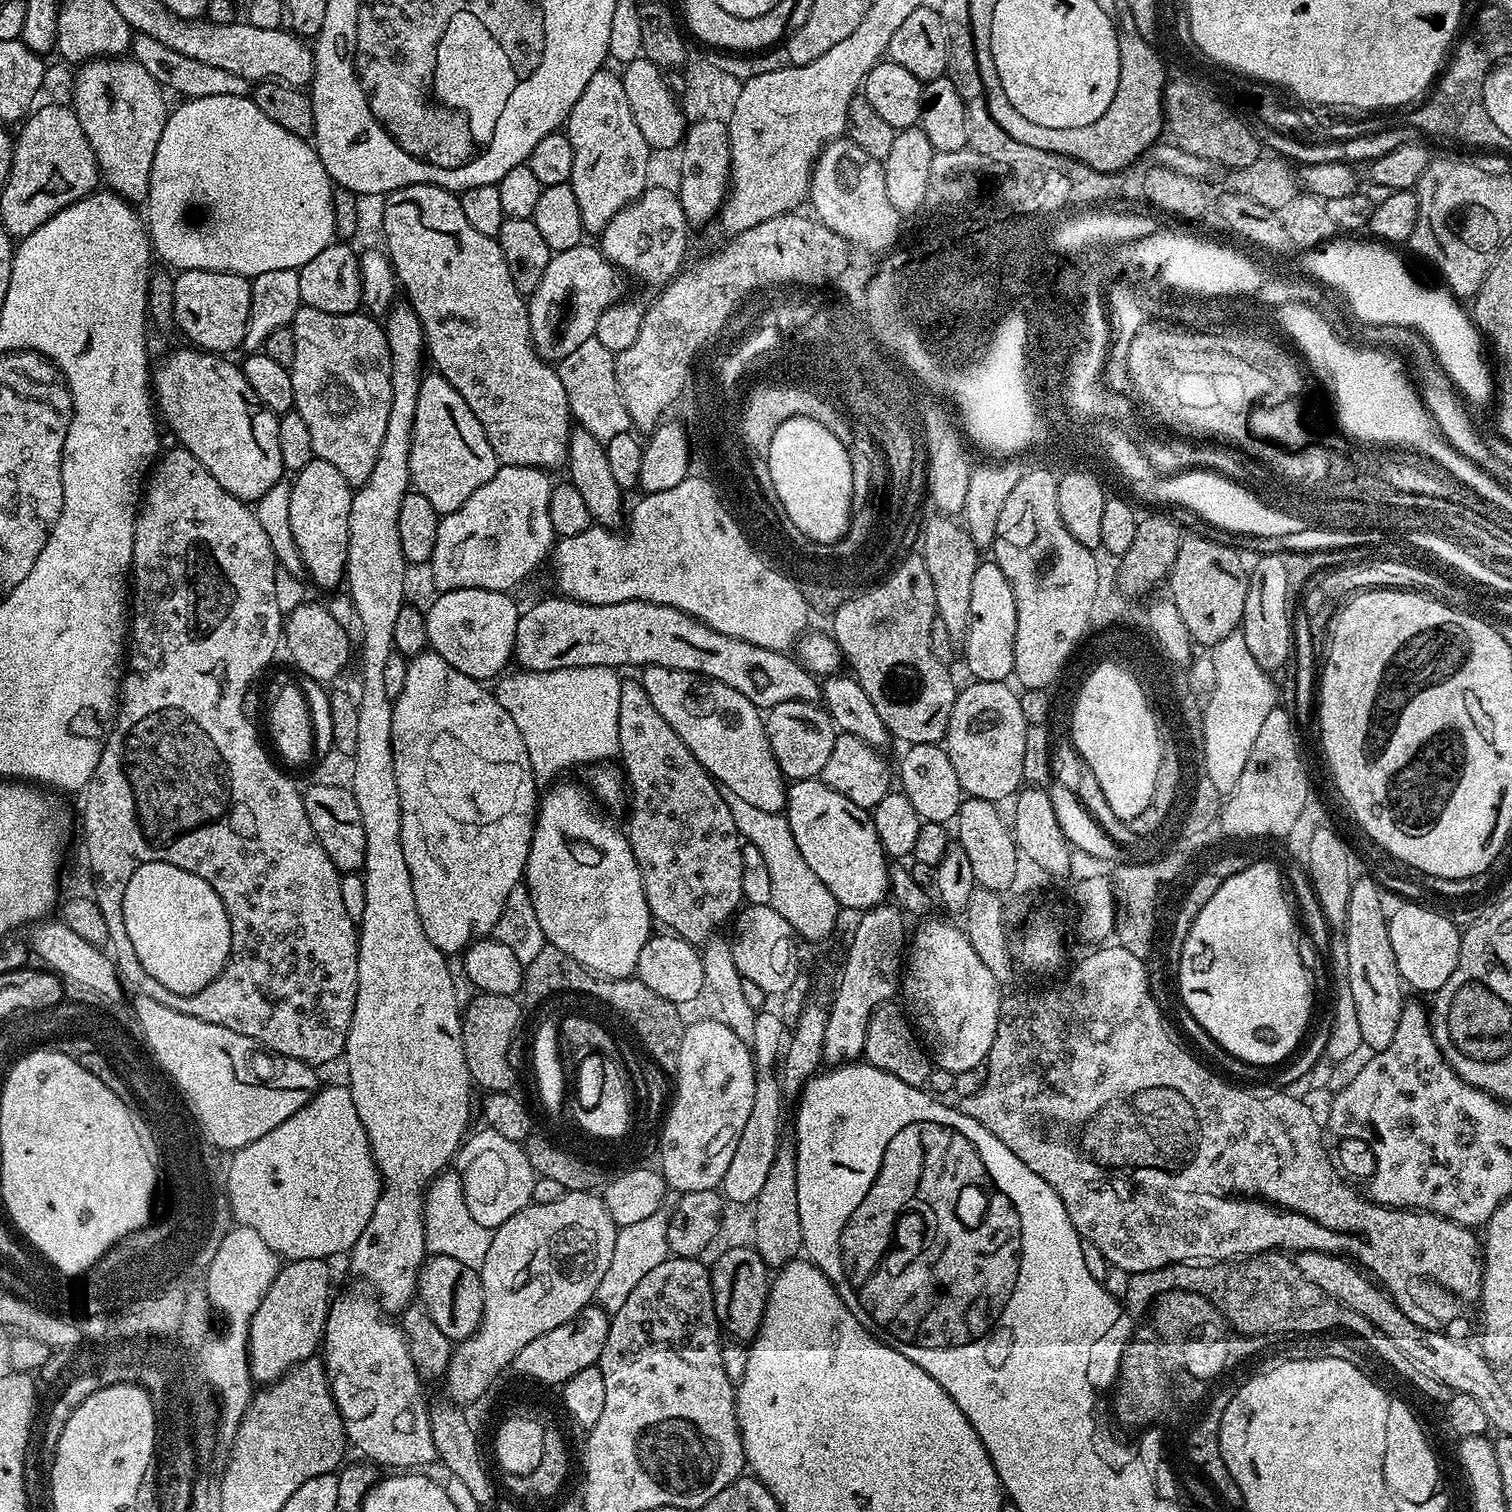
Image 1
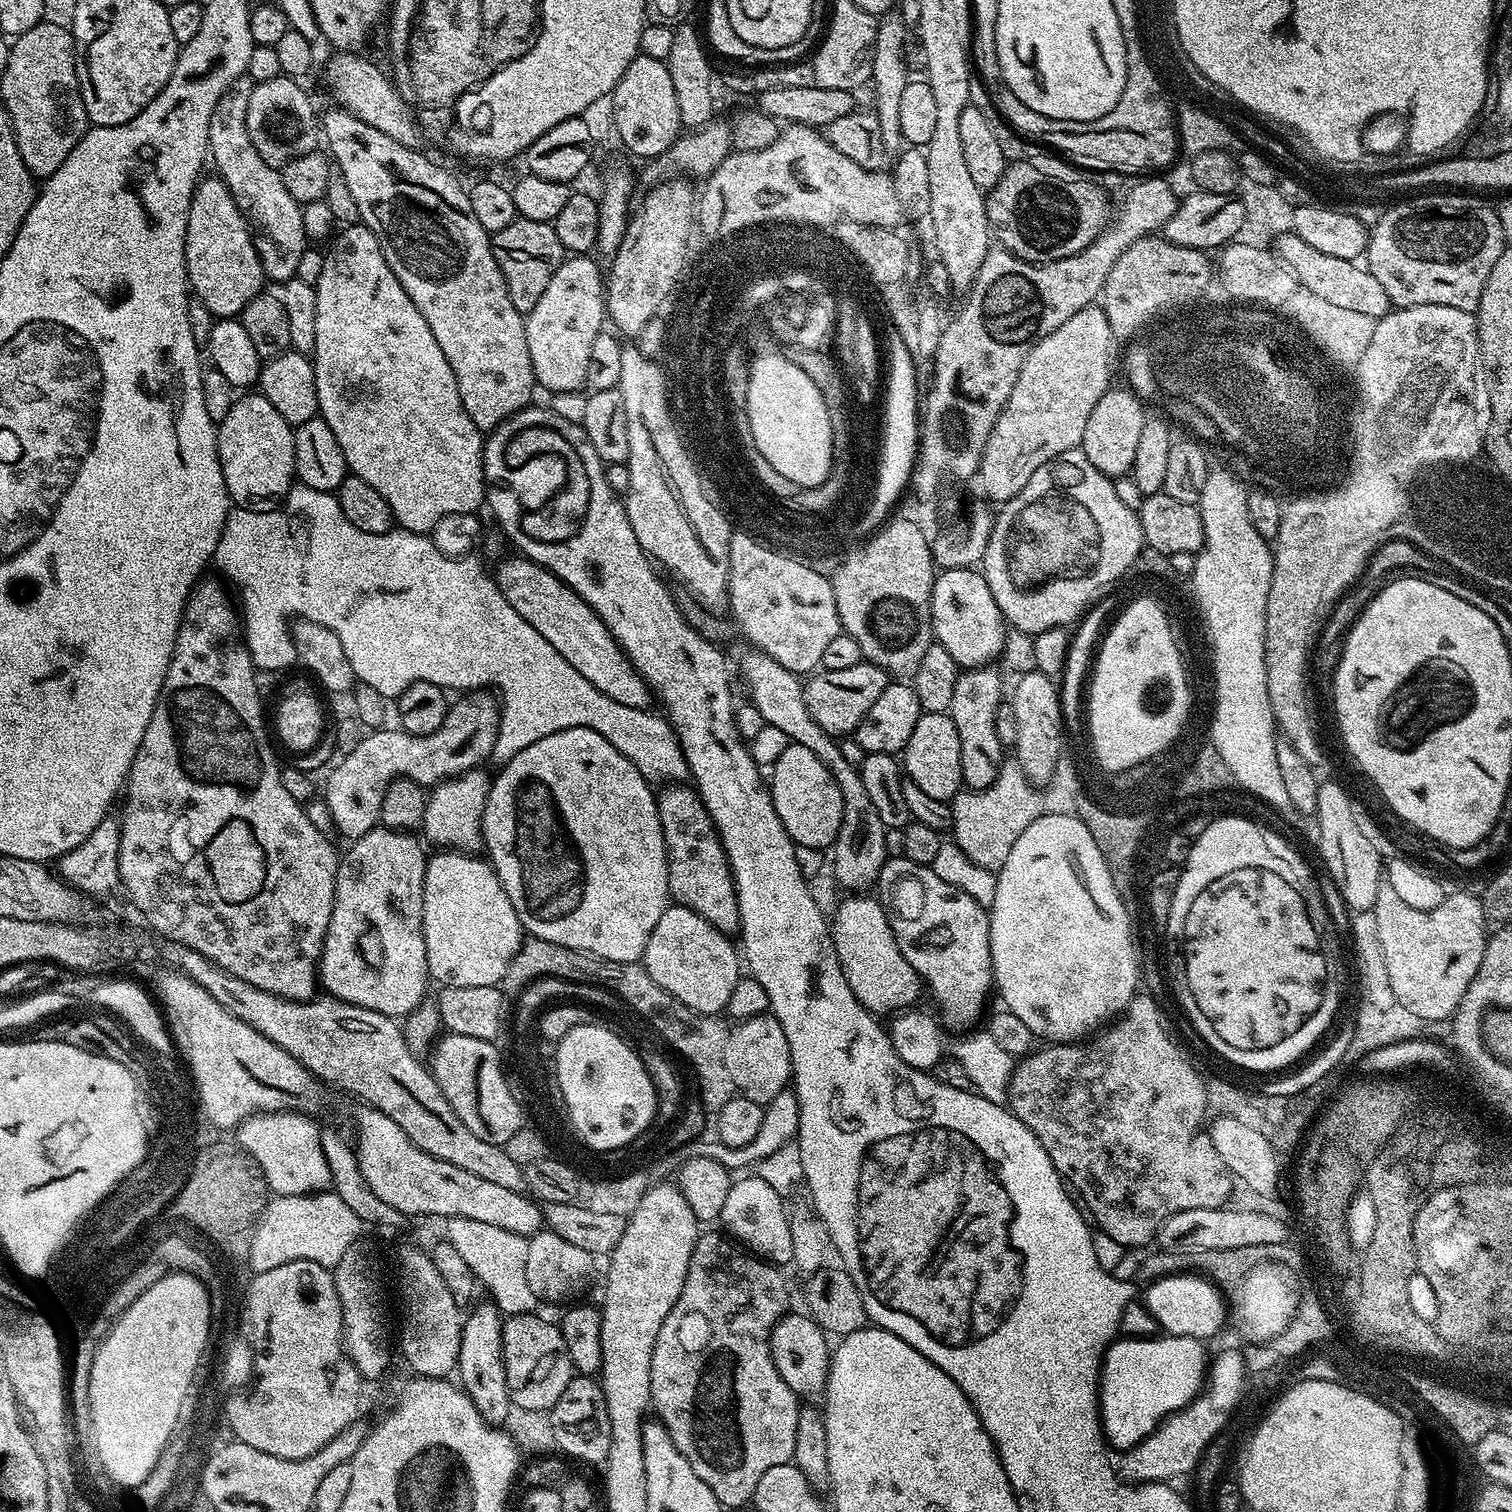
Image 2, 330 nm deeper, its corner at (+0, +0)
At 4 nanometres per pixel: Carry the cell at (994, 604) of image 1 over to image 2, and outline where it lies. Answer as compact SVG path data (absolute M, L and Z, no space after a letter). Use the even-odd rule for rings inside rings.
M975 567L970 568L946 568L936 573L936 581L932 587L932 630L935 639L942 646L946 646L946 650L950 650L950 658L954 658L954 662L960 665L961 669L982 668L993 663L992 659L999 657L1004 648L1004 637L1006 631L1006 621L1002 613L998 610L998 602L994 602L994 594L990 594L990 586L986 582L983 571L977 570Z

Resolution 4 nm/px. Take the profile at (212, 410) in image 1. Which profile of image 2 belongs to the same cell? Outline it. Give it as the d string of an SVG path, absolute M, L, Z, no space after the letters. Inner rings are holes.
M244 394L241 400L236 400L228 408L224 421L219 421L216 429L216 449L222 466L222 478L226 478L226 490L232 497L237 508L254 510L255 512L270 512L282 504L282 497L293 487L296 474L296 451L294 450L294 428L270 406L265 396L259 394Z

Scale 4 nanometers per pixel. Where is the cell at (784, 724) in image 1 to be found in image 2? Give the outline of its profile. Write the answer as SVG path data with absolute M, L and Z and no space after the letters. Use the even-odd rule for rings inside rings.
M867 662L849 666L846 670L817 671L812 681L804 684L804 701L814 722L830 736L847 737L855 733L856 727L866 718L866 710L874 706L875 700L890 682L886 670ZM817 675L817 676L816 676ZM816 676L816 677L815 677Z

